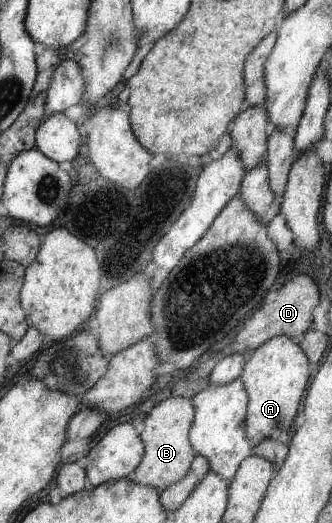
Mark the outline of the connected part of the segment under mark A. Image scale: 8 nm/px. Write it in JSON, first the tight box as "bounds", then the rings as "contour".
{"bounds":[239,336,311,448],"contour":[[[288,336],[273,337],[248,356],[239,378],[248,394],[245,432],[251,446],[255,448],[266,438],[277,440],[282,433],[288,433],[311,382],[308,355],[298,341],[292,341]]]}

